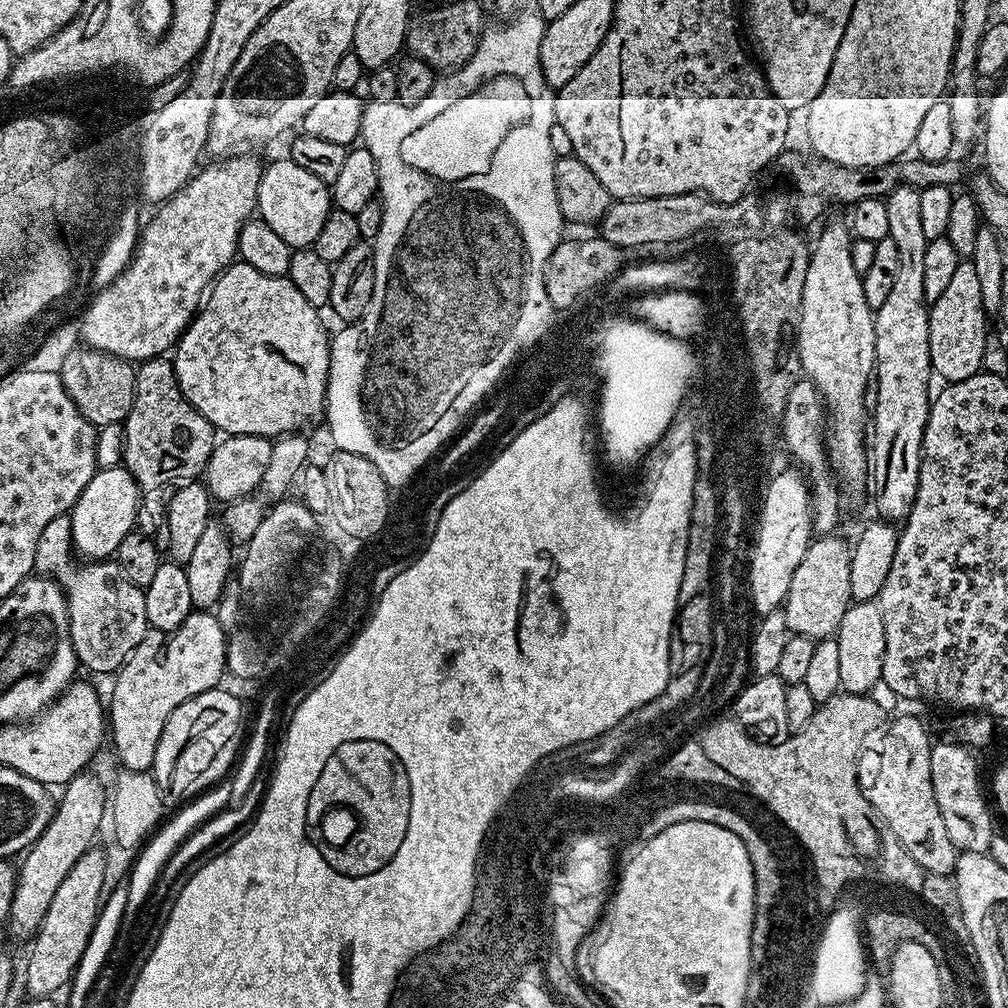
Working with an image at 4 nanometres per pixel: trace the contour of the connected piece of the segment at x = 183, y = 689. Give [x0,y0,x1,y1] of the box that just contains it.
[110,610,228,772]

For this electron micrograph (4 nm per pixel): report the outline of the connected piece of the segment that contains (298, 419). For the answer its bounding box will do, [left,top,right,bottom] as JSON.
[174,262,330,438]

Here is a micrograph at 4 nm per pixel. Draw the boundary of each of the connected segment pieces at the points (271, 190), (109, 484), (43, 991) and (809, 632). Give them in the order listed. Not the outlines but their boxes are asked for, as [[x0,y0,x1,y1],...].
[[256,158,334,250],[72,468,142,562],[26,846,105,997],[782,534,853,642]]

